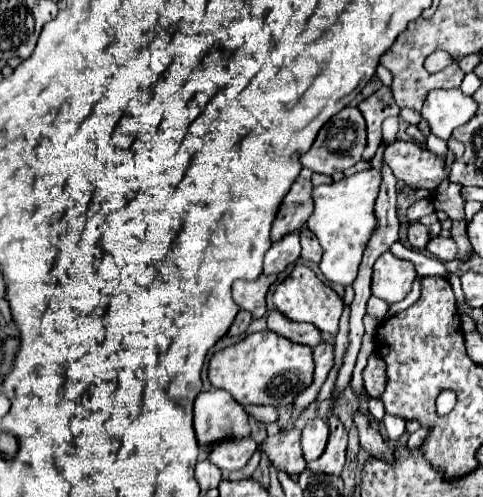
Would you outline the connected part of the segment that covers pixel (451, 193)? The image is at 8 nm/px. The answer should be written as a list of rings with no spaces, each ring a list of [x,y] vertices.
[[[451,184],[445,193],[438,194],[433,198],[433,206],[436,211],[444,211],[453,220],[462,220],[465,217],[465,202],[461,197],[462,186]]]

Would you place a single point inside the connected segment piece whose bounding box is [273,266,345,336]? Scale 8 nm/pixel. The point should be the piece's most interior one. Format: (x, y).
(302, 297)

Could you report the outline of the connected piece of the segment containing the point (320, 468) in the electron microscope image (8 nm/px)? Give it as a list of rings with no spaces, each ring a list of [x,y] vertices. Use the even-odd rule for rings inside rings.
[[[331,416],[329,420],[331,436],[327,442],[327,448],[321,458],[309,462],[309,470],[315,474],[335,474],[339,476],[345,464],[345,448],[347,448],[347,430],[343,428],[341,420],[337,416]]]

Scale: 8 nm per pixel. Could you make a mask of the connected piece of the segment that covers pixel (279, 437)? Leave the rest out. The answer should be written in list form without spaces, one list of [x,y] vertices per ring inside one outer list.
[[[293,428],[287,434],[279,432],[275,436],[267,436],[261,442],[261,450],[277,470],[285,468],[289,474],[299,474],[305,470],[307,462],[301,454],[301,430]]]

